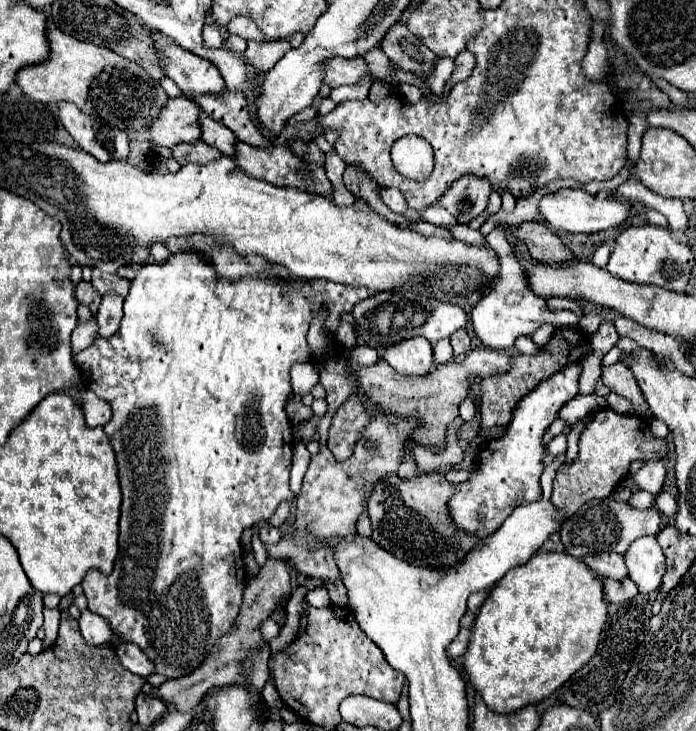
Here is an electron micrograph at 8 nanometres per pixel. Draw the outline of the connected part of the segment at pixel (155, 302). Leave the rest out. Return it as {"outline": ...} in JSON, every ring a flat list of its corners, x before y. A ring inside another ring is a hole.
{"outline":[[172,254,170,260,164,262,162,270,160,264,144,266,136,278,130,282,130,292,124,300,124,318,120,322,118,332,112,338,96,338,92,346,84,348,80,354,74,354,74,360,82,368,82,376,86,386,102,400,110,402,112,406,112,420,104,426,104,432,110,436,112,448,116,452,118,462,118,476,122,484,122,516,120,516,120,552,116,556,116,564,110,576,104,576,98,570,90,570,82,582,84,594,88,598,88,610,100,614,108,620,112,628,110,644,132,642,142,648,142,652,152,660,156,674,166,676,168,680,180,678,196,670,210,650,214,642,228,634,234,626,238,616,244,584,246,584,246,570,244,567,243,548,240,538,244,528,252,528,260,520,268,520,276,506,282,500,290,500,294,494,288,488,288,476,292,465,292,446,294,438,290,420,284,412,284,404,292,392,290,388,290,366,296,360,310,360,310,348,306,342,306,332,310,326,310,318,322,306,330,310,326,318,326,330,334,332,340,324,342,312,352,312,354,304,368,298,368,288,348,288,342,284,334,284,330,280,310,280,310,282,272,282,266,276,246,276,238,282,222,282,222,278,208,268,208,262,198,254]]}

